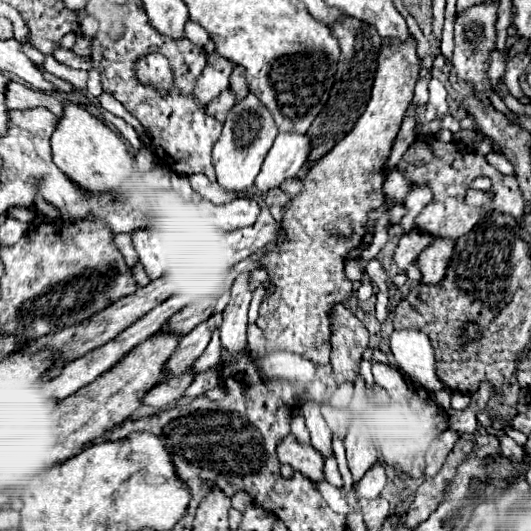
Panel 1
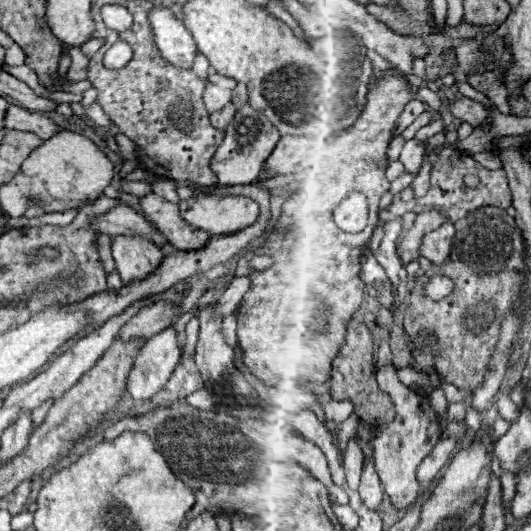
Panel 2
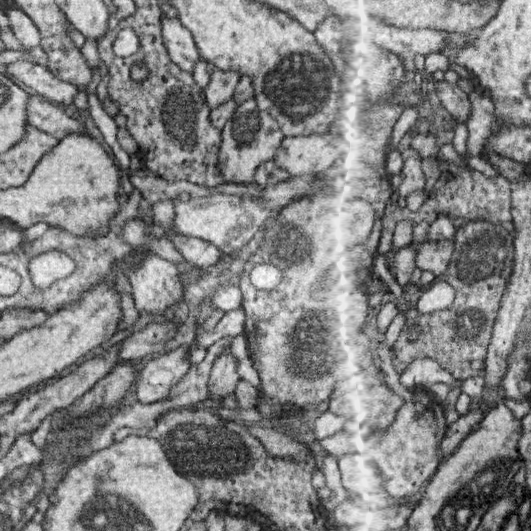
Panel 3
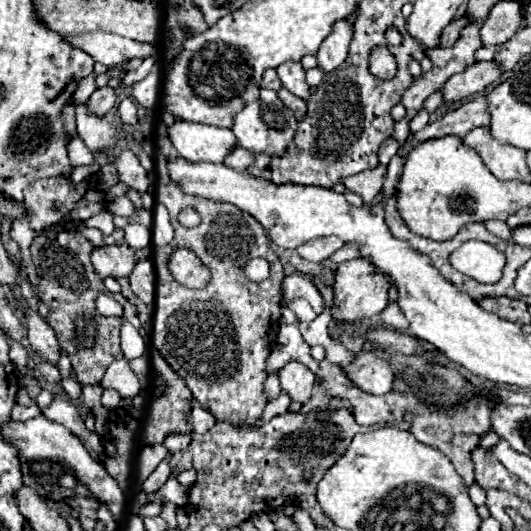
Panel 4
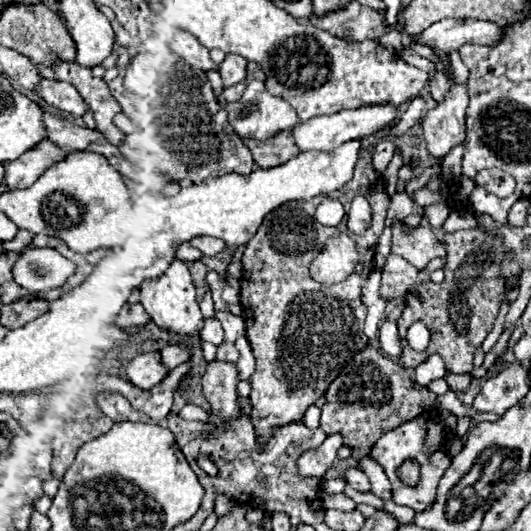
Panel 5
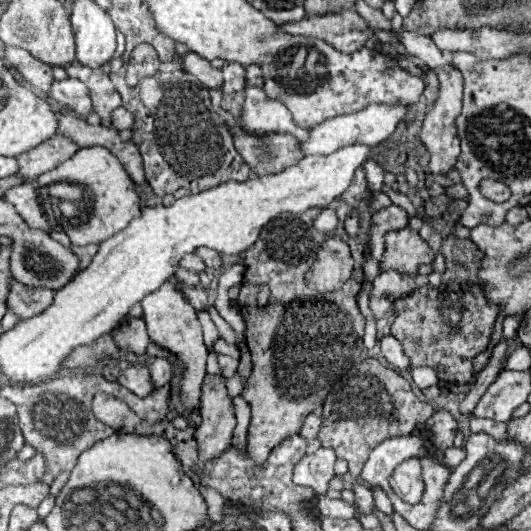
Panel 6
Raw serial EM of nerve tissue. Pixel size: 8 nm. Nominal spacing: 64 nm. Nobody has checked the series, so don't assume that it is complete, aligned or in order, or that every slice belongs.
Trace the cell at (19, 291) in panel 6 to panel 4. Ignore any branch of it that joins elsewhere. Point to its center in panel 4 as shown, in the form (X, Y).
(508, 309)

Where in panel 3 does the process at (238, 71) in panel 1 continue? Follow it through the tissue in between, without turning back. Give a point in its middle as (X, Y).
(245, 91)

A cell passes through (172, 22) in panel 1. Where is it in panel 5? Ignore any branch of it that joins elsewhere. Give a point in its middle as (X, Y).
(193, 52)

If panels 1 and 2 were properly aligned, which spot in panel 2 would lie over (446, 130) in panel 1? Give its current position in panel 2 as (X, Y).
(442, 132)

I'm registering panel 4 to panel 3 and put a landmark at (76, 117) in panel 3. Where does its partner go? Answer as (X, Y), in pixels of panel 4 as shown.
(446, 109)

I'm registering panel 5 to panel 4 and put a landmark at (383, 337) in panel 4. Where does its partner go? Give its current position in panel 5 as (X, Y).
(142, 330)

